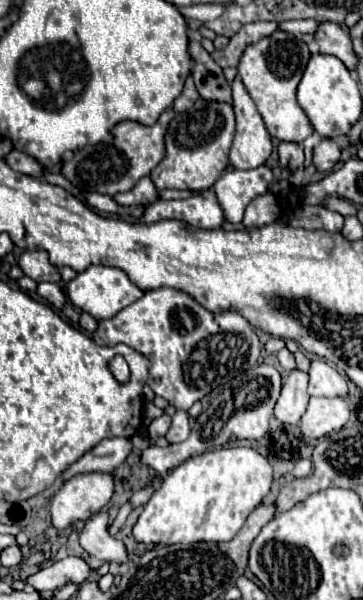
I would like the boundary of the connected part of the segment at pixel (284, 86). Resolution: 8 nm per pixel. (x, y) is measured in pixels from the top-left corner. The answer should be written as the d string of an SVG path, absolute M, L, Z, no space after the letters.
M276 31L274 35L264 37L260 43L246 47L246 51L240 59L238 73L244 81L250 97L254 99L258 113L262 115L262 119L266 123L268 133L274 139L302 143L306 137L310 137L314 133L314 127L312 127L308 115L296 101L296 87L302 79L308 59L310 59L310 51L308 51L306 43L284 31Z

